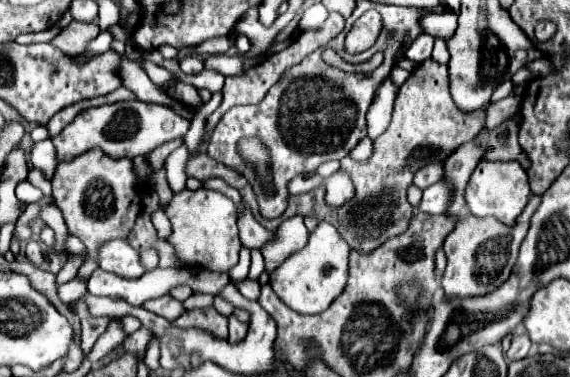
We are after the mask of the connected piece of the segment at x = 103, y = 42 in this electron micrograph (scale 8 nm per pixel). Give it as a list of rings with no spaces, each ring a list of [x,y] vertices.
[[[108,31],[101,32],[97,39],[95,39],[95,43],[91,43],[89,45],[89,49],[83,53],[83,55],[79,55],[79,59],[81,61],[85,61],[87,59],[87,55],[93,55],[97,49],[99,51],[107,51],[109,50],[110,44],[114,41],[114,37]]]

